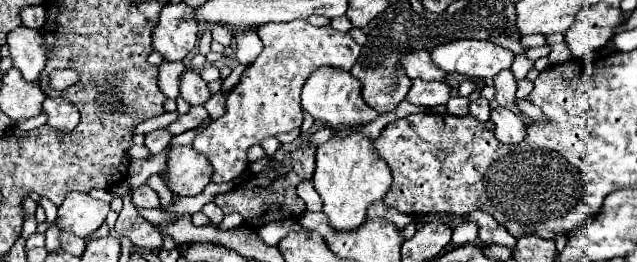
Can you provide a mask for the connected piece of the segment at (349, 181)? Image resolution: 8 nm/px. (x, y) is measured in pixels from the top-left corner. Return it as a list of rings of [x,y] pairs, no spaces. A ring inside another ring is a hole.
[[[356,128],[348,138],[334,134],[326,144],[318,146],[312,182],[324,202],[322,212],[330,220],[330,226],[336,232],[352,232],[366,222],[368,206],[386,196],[392,186],[392,174],[386,162],[376,154],[372,142],[362,134],[362,128]]]

